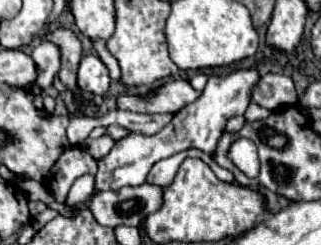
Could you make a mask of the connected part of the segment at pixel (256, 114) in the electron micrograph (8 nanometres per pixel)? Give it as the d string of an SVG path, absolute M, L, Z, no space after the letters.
M252 102L252 104L248 106L246 114L244 114L246 120L264 120L264 116L268 116L268 110L262 108L262 106L256 104L256 102Z

